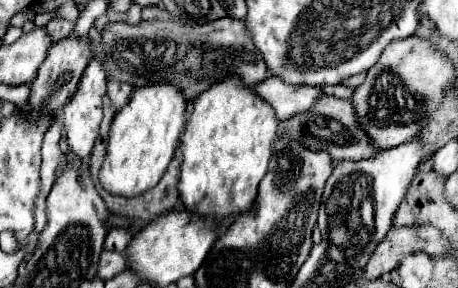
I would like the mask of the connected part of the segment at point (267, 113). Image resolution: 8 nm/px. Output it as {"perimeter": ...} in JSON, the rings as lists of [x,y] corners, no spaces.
{"perimeter":[[[227,78],[201,94],[181,136],[183,164],[179,174],[179,198],[185,210],[217,220],[239,216],[253,208],[257,188],[267,174],[271,146],[277,136],[277,118],[239,78]]]}

